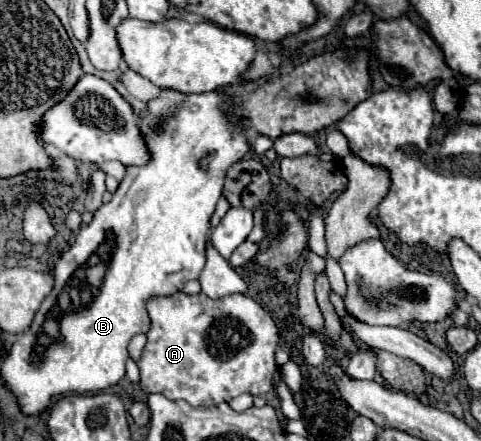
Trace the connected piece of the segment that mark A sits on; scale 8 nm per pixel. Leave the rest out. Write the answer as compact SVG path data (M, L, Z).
M179 291L171 297L151 299L147 311L151 329L143 357L137 361L145 393L183 399L193 407L211 407L241 393L257 397L273 389L279 329L271 313L251 297L227 295L209 299L205 293L185 295Z

